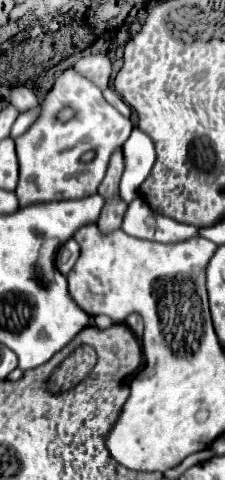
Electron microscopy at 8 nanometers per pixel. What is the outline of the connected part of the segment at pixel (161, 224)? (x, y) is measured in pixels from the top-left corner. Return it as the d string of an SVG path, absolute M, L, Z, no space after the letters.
M136 197L128 205L122 231L130 237L158 241L158 243L176 243L176 241L186 241L200 235L198 227L194 225L184 225L160 213L154 213L142 197Z

